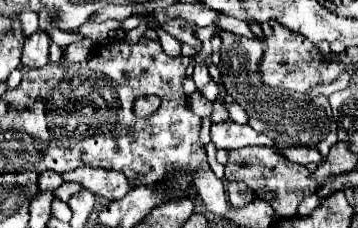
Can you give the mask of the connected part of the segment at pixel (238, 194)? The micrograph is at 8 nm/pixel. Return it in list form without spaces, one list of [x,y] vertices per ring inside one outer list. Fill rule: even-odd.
[[[227,182],[227,198],[229,198],[229,204],[233,208],[243,208],[247,202],[251,202],[255,198],[253,190],[249,186],[245,186],[243,182]]]

